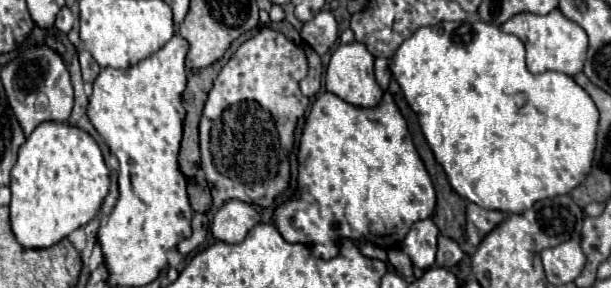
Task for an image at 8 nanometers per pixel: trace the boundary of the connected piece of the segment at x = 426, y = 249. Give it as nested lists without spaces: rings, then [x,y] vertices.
[[[431,219],[419,221],[411,227],[411,231],[405,237],[403,251],[411,257],[415,267],[425,271],[425,269],[431,269],[435,265],[437,237],[439,237],[439,231]]]

